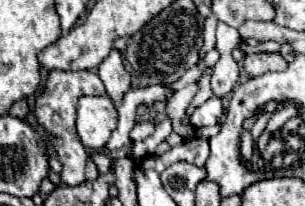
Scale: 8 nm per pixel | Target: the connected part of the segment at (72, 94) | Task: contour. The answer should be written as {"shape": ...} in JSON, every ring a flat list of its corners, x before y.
{"shape":[[54,70,50,72,50,78,46,82,46,90,42,92,42,96,36,100,36,118,38,122,54,134,56,138,56,152,58,152,58,160,62,162,62,182,68,186,78,186,80,182,84,182,84,166,88,160,88,154,76,134,76,98,80,98,82,94,106,94,102,80,98,78,96,72,92,70,82,70,82,72,64,72,64,70]]}

